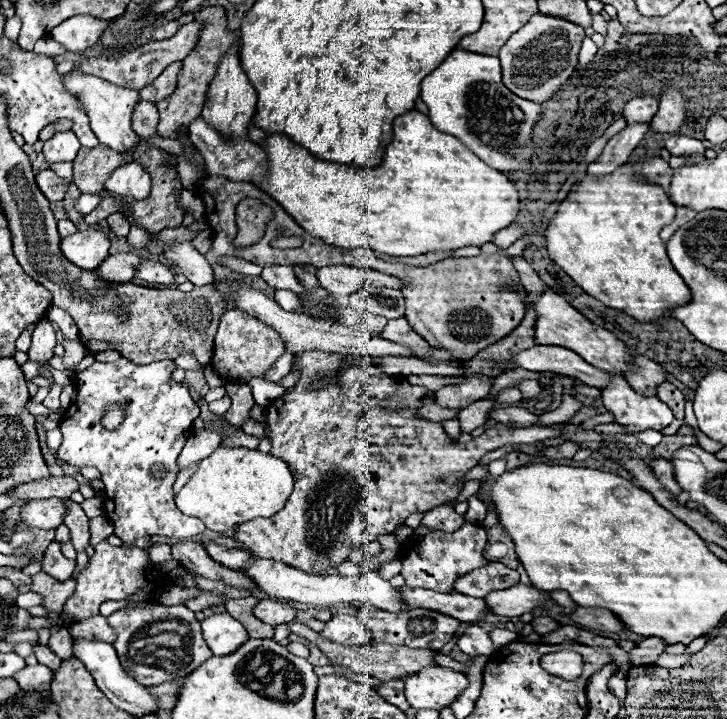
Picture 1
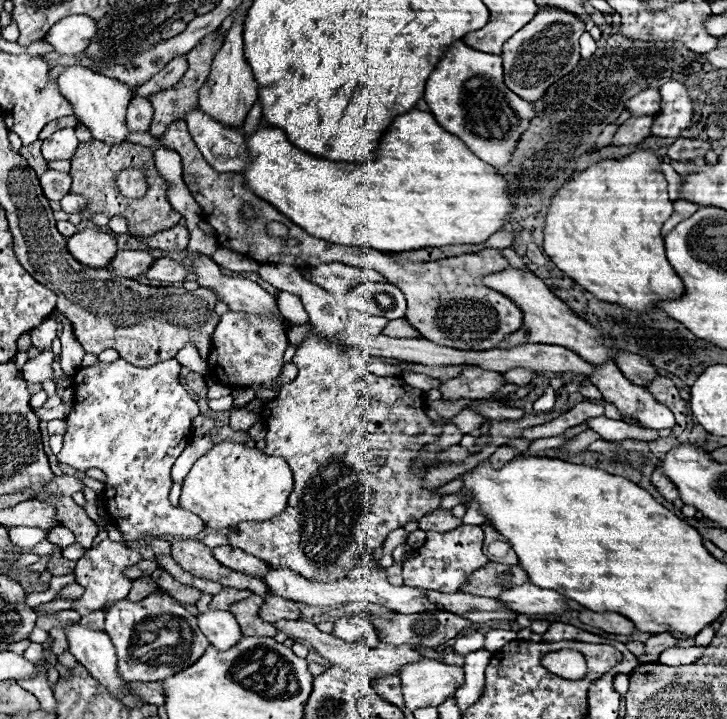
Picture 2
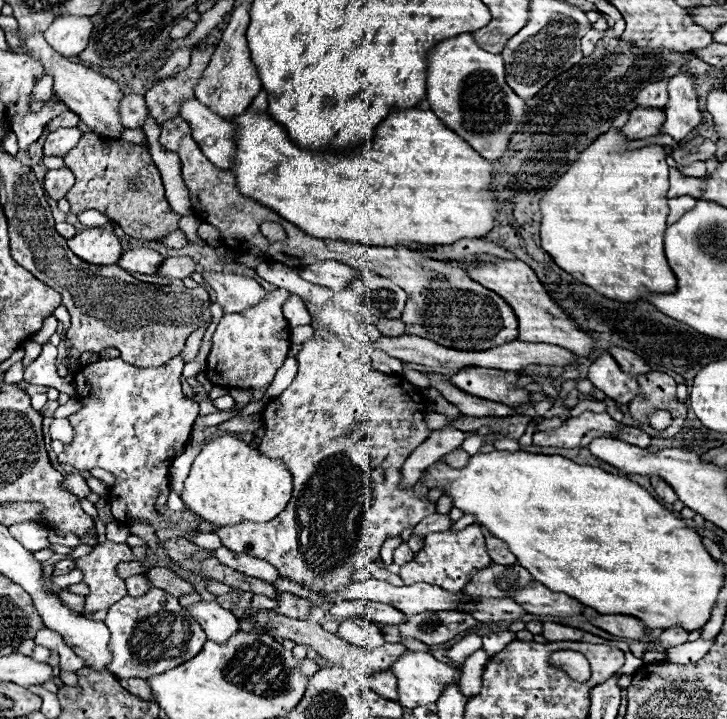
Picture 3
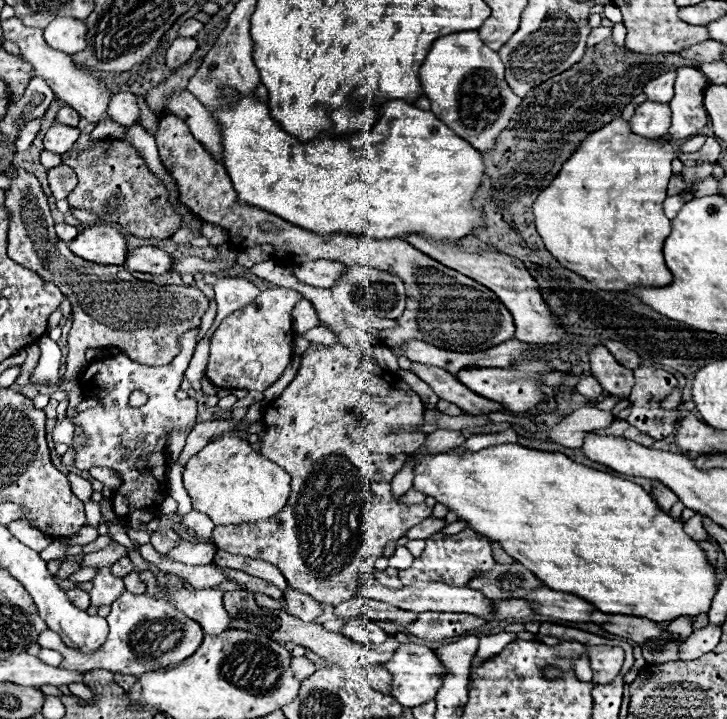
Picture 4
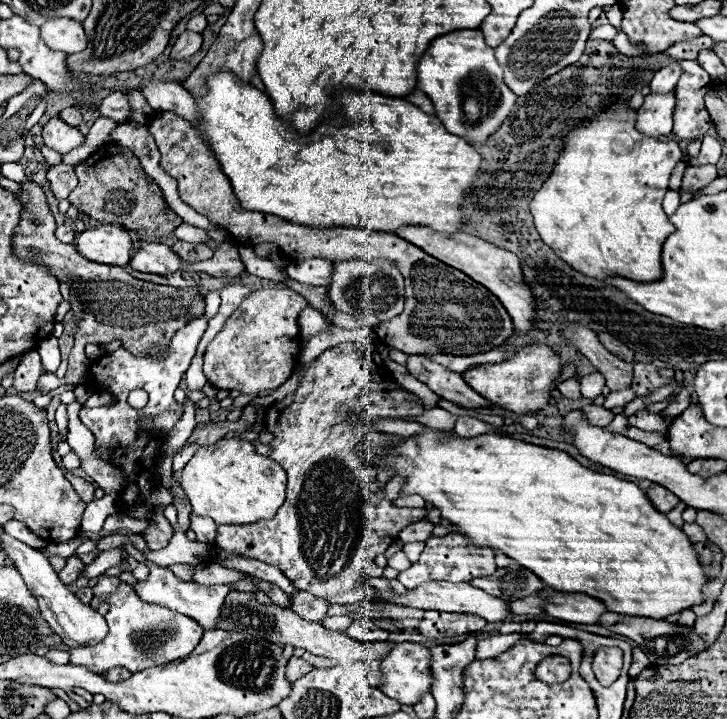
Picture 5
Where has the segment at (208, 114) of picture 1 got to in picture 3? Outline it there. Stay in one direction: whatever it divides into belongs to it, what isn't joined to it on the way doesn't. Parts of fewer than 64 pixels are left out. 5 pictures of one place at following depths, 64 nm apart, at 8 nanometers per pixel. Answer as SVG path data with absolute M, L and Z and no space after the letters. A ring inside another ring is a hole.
M246 2L246 4L240 4L234 8L228 28L224 30L218 46L214 48L214 54L212 54L206 70L202 72L202 78L194 86L196 100L200 100L204 106L212 108L212 112L216 112L220 118L228 118L228 116L234 118L234 116L242 114L250 106L252 98L262 88L258 70L250 60L250 50L248 50L248 42L246 42L246 30L250 24L250 8L252 8L252 2Z

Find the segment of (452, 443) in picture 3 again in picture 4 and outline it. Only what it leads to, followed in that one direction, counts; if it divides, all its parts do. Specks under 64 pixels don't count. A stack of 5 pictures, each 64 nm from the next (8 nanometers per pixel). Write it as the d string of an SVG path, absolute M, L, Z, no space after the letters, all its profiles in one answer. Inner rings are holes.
M434 430L432 434L428 434L428 450L436 450L436 452L442 452L442 450L450 450L452 446L460 446L466 438L458 432L458 430ZM406 464L406 466L394 476L394 480L392 480L392 494L394 494L394 496L402 496L404 492L408 492L408 490L412 488L412 476L414 476L414 472L412 472L412 468Z

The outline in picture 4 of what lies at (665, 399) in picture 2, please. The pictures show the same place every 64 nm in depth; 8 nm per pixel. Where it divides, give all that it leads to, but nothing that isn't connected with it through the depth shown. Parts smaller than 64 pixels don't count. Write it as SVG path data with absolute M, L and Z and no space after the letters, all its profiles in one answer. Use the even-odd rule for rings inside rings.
M640 366L634 370L634 378L636 378L636 384L630 392L630 402L632 402L632 414L626 418L628 424L632 424L634 428L638 428L640 432L646 432L648 436L656 438L656 440L662 440L670 434L674 434L674 428L678 424L678 420L682 418L678 412L674 410L662 410L660 408L660 402L672 394L672 390L676 388L676 378L664 370L658 370L654 366Z

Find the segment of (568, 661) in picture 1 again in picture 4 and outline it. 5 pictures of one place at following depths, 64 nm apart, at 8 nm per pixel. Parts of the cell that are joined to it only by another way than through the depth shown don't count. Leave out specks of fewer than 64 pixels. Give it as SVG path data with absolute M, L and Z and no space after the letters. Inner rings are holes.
M582 654L574 660L574 672L582 682L592 682L592 670L590 670L590 662L588 662L586 654Z

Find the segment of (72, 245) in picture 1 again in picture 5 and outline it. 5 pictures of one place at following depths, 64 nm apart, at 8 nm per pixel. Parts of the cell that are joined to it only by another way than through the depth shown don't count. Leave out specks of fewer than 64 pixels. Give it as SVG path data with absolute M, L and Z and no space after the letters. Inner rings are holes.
M102 224L84 230L76 240L78 252L94 262L126 268L132 258L132 238L116 224Z

